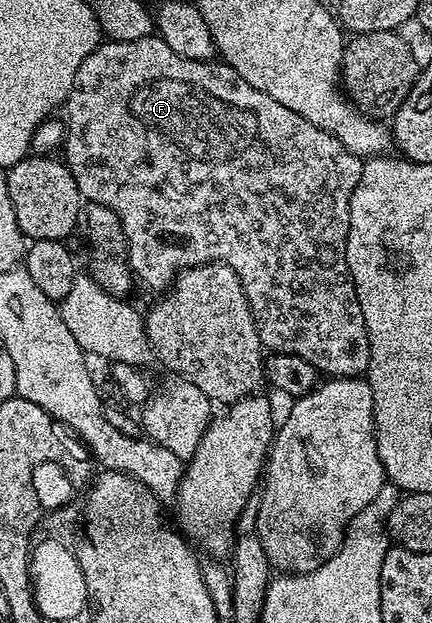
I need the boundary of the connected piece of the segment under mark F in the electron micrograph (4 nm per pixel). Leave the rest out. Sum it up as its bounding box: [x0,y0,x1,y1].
[63,35,369,378]

